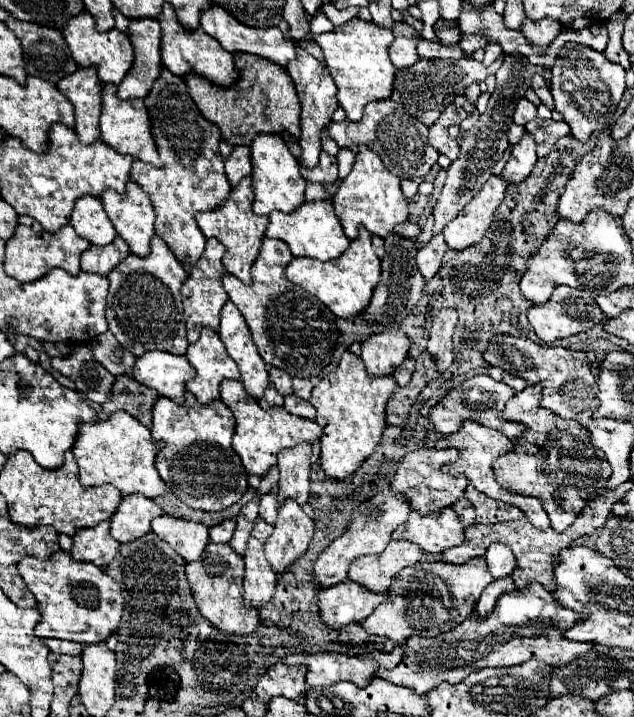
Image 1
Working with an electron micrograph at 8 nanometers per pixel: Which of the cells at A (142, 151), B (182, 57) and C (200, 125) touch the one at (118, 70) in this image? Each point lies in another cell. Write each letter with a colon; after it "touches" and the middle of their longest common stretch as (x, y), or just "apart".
A: touches (110, 83)
B: apart
C: apart

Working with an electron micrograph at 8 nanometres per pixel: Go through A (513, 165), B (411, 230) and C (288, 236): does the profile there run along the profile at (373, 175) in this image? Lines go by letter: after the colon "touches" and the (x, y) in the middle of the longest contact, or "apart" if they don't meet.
A: apart
B: touches (399, 223)
C: touches (339, 220)

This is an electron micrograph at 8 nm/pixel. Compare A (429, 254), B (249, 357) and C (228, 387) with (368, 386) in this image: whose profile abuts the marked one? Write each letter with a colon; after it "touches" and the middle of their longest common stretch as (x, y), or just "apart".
A: apart
B: apart
C: touches (320, 427)

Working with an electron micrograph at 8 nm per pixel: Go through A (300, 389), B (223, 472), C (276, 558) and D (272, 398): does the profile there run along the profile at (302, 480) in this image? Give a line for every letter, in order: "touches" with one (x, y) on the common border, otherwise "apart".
A: apart
B: apart
C: touches (293, 499)
D: apart

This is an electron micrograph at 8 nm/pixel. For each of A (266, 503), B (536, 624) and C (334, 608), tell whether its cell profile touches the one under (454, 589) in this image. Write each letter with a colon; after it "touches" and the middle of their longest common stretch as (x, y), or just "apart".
A: apart
B: touches (455, 626)
C: touches (376, 607)

